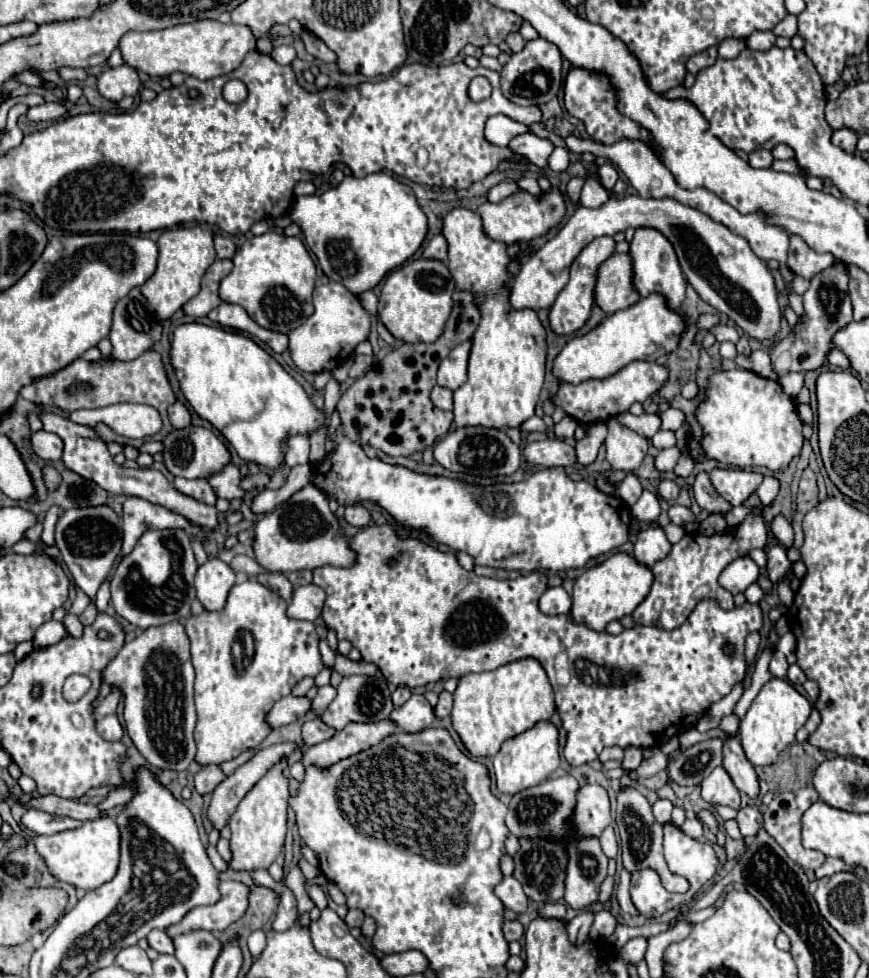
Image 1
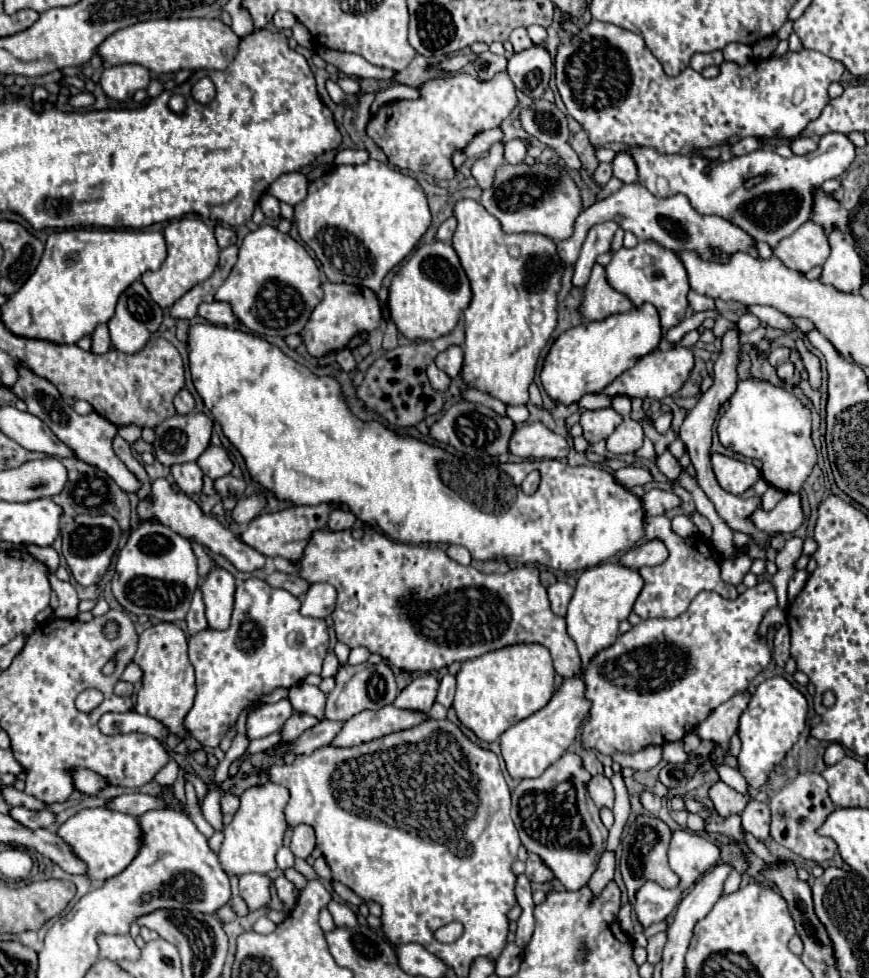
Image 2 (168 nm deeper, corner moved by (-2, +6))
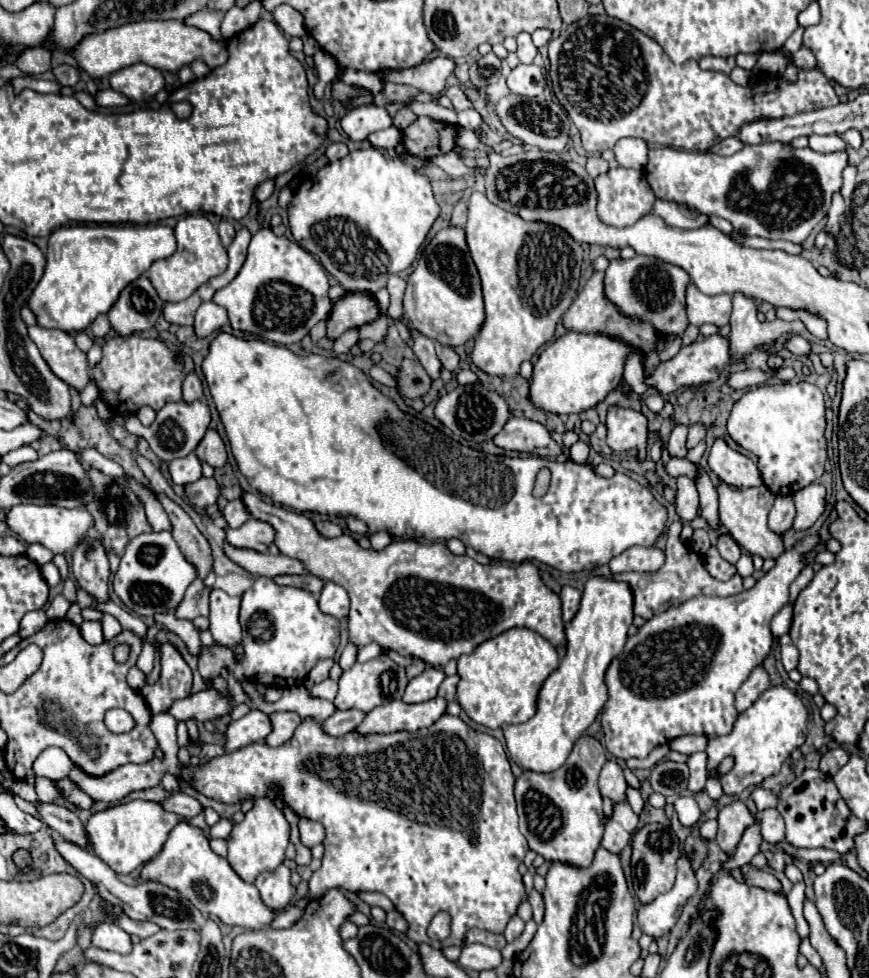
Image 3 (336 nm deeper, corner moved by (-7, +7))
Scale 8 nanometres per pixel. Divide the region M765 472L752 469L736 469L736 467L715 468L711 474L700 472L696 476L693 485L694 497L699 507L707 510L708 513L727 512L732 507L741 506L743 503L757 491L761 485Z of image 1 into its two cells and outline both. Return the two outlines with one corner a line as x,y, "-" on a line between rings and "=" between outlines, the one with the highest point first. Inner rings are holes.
736,467
715,468
708,474
715,491
732,507
741,506
757,491
765,472
752,469
736,469
=
700,472
692,485
694,493
692,500
697,501
699,507
707,510
708,513
727,512
732,508
732,504
715,491
706,472

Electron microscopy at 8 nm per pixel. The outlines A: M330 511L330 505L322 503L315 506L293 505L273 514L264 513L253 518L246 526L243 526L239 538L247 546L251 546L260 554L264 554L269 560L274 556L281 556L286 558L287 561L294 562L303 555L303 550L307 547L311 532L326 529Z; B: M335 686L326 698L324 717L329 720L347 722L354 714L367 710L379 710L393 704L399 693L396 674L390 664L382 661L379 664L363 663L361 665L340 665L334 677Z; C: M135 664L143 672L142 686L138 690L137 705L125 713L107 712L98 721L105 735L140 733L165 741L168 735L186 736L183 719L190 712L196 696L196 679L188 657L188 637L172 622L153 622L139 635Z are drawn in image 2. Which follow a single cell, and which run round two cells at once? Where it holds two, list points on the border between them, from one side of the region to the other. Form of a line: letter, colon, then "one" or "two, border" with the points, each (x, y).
A: one
B: one
C: two, border (134, 708), (139, 713), (150, 715), (157, 719), (167, 728), (169, 733)

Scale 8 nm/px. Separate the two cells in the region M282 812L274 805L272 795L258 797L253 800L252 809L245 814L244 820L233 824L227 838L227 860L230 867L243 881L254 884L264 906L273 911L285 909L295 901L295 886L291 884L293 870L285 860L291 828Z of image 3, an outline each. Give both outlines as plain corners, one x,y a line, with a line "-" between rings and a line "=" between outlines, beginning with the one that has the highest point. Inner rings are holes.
272,795
258,797
253,800
252,809
245,814
244,820
233,824
227,838
227,860
243,881
253,883
260,872
276,870
276,867
286,863
291,828
282,812
274,805
=
288,863
276,867
276,870
260,872
253,884
259,891
262,903
270,910
287,908
294,903
295,886
291,884
291,870

